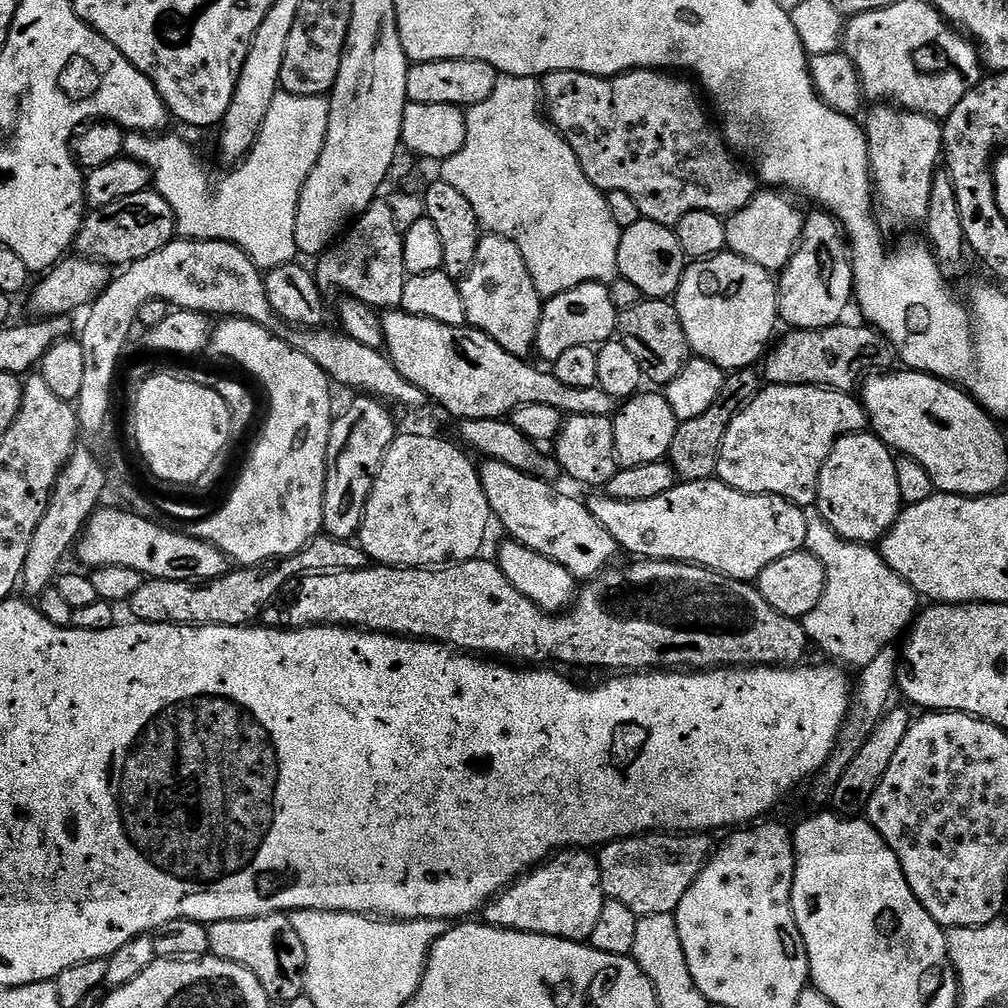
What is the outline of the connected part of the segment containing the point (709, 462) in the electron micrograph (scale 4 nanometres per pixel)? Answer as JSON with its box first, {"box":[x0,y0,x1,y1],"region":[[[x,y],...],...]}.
{"box":[666,370,762,482],"region":[[[752,370],[733,371],[724,381],[720,400],[714,402],[714,406],[710,406],[710,410],[706,410],[706,414],[693,420],[685,420],[677,427],[674,442],[670,446],[666,460],[672,465],[681,481],[698,482],[699,480],[710,480],[716,476],[722,438],[726,434],[730,422],[741,408],[745,408],[760,393],[762,380],[757,373],[757,377],[754,373],[755,371]]]}

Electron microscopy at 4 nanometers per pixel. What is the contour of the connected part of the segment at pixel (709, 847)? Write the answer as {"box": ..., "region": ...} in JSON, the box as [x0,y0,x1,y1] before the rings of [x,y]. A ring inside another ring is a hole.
{"box":[598,834,714,918],"region":[[[641,834],[603,845],[599,849],[598,859],[605,897],[622,902],[622,906],[634,910],[637,918],[675,913],[678,902],[682,902],[682,894],[690,890],[694,878],[698,878],[700,871],[708,864],[708,858],[714,851],[712,840],[713,837],[708,834]]]}

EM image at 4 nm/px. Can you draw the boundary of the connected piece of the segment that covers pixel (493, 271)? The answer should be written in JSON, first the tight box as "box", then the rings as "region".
{"box":[459,235,544,358],"region":[[[481,235],[478,254],[474,254],[474,266],[470,266],[459,285],[471,327],[487,334],[510,354],[521,358],[533,355],[544,306],[534,286],[534,278],[530,278],[530,270],[526,270],[526,262],[512,242],[501,236]]]}

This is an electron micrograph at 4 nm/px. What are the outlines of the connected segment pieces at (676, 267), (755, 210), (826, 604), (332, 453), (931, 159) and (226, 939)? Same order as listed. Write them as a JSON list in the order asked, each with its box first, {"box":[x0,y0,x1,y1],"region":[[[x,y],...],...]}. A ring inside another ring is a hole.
[{"box":[618,219,686,300],"region":[[[641,219],[623,229],[618,246],[618,273],[626,282],[638,286],[641,297],[649,300],[668,300],[675,297],[684,277],[686,257],[675,231],[667,224]]]},{"box":[724,190,805,272],"region":[[[780,190],[757,191],[745,208],[724,220],[727,251],[754,262],[754,266],[762,266],[767,272],[783,272],[800,244],[805,218],[805,213],[799,212],[787,199],[791,200]]]},{"box":[802,544,922,670],"region":[[[854,544],[848,551],[852,552],[827,561],[828,577],[822,598],[818,606],[814,606],[814,610],[810,610],[810,614],[804,617],[802,623],[809,641],[815,647],[817,644],[828,655],[825,657],[829,661],[848,670],[859,670],[870,666],[870,662],[874,662],[874,658],[878,658],[878,654],[882,654],[882,650],[893,643],[892,639],[900,631],[901,635],[911,625],[921,611],[922,600],[901,576],[894,574],[894,570],[890,570],[890,566],[880,557],[875,547]]]},{"box":[322,398,397,540],"region":[[[356,398],[341,416],[339,413],[333,419],[328,443],[328,473],[322,518],[323,531],[335,540],[352,540],[359,533],[376,475],[397,438],[396,424],[384,408],[387,407],[375,398]]]},{"box":[863,102,944,224],"region":[[[883,102],[867,109],[868,121],[863,121],[864,137],[868,140],[868,165],[872,171],[874,200],[879,211],[892,220],[901,220],[904,224],[920,224],[926,218],[930,206],[930,186],[942,164],[944,151],[944,125],[935,116],[921,112],[906,112]]]},{"box":[207,914,306,1006],"region":[[[277,914],[275,916],[259,916],[249,920],[223,920],[207,925],[210,938],[209,953],[220,960],[229,960],[254,974],[258,982],[262,982],[262,990],[266,990],[268,999],[287,1006],[294,998],[305,995],[304,971],[306,970],[306,946],[302,946],[302,938],[294,934],[294,926],[290,926],[288,916]]]}]

